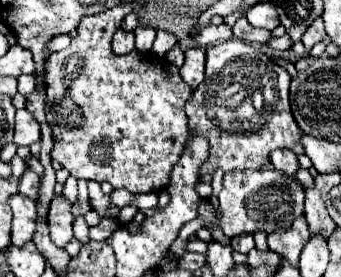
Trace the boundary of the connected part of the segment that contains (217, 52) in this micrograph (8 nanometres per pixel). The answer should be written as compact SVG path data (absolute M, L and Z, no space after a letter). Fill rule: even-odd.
M230 38L222 44L206 48L206 78L194 90L192 98L186 102L186 116L190 132L202 132L210 140L210 160L206 162L204 174L222 168L230 170L262 170L268 166L270 152L276 148L288 148L296 154L304 154L304 144L300 142L302 132L292 116L288 102L290 74L280 68L270 56L258 48L246 44L244 40Z

